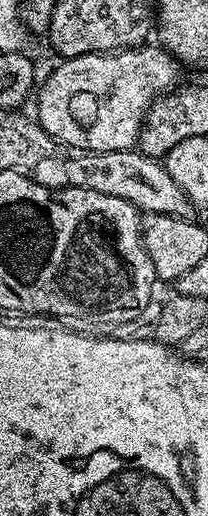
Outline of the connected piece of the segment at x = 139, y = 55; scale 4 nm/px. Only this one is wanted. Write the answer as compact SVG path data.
M161 46L150 47L119 48L116 52L93 52L63 59L62 65L43 84L41 81L37 89L37 123L52 139L67 148L79 148L82 152L131 151L138 143L146 112L159 96L171 91L179 83L179 61Z

